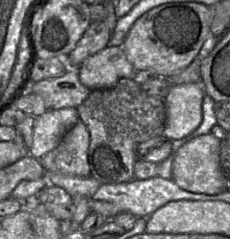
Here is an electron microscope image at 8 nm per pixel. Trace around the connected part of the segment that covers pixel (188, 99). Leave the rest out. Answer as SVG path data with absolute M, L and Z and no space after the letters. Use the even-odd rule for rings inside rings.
M199 82L171 86L164 97L166 122L163 136L179 140L191 135L201 124L205 91Z

